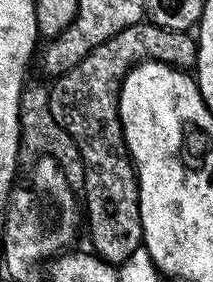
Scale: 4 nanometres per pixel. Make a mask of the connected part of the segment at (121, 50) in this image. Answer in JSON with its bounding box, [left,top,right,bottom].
[49,20,196,264]

